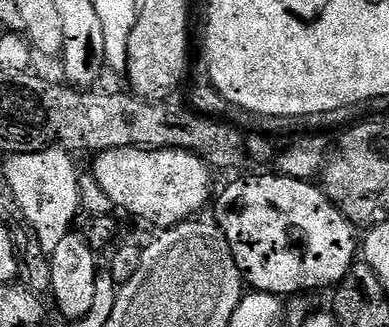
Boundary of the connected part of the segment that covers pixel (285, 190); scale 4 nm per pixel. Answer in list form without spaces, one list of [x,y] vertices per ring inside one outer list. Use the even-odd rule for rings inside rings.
[[[274,175],[275,177],[247,177],[244,181],[235,181],[223,194],[214,202],[215,214],[214,220],[219,226],[219,230],[225,235],[225,239],[231,248],[233,259],[237,263],[237,267],[244,275],[246,284],[252,290],[260,293],[274,293],[276,295],[284,295],[283,293],[295,293],[291,295],[307,295],[310,289],[327,289],[339,284],[341,279],[345,279],[345,275],[350,271],[352,265],[357,261],[357,229],[351,224],[351,221],[330,201],[322,191],[318,184],[311,181],[298,181],[292,177],[284,177],[282,175]]]

